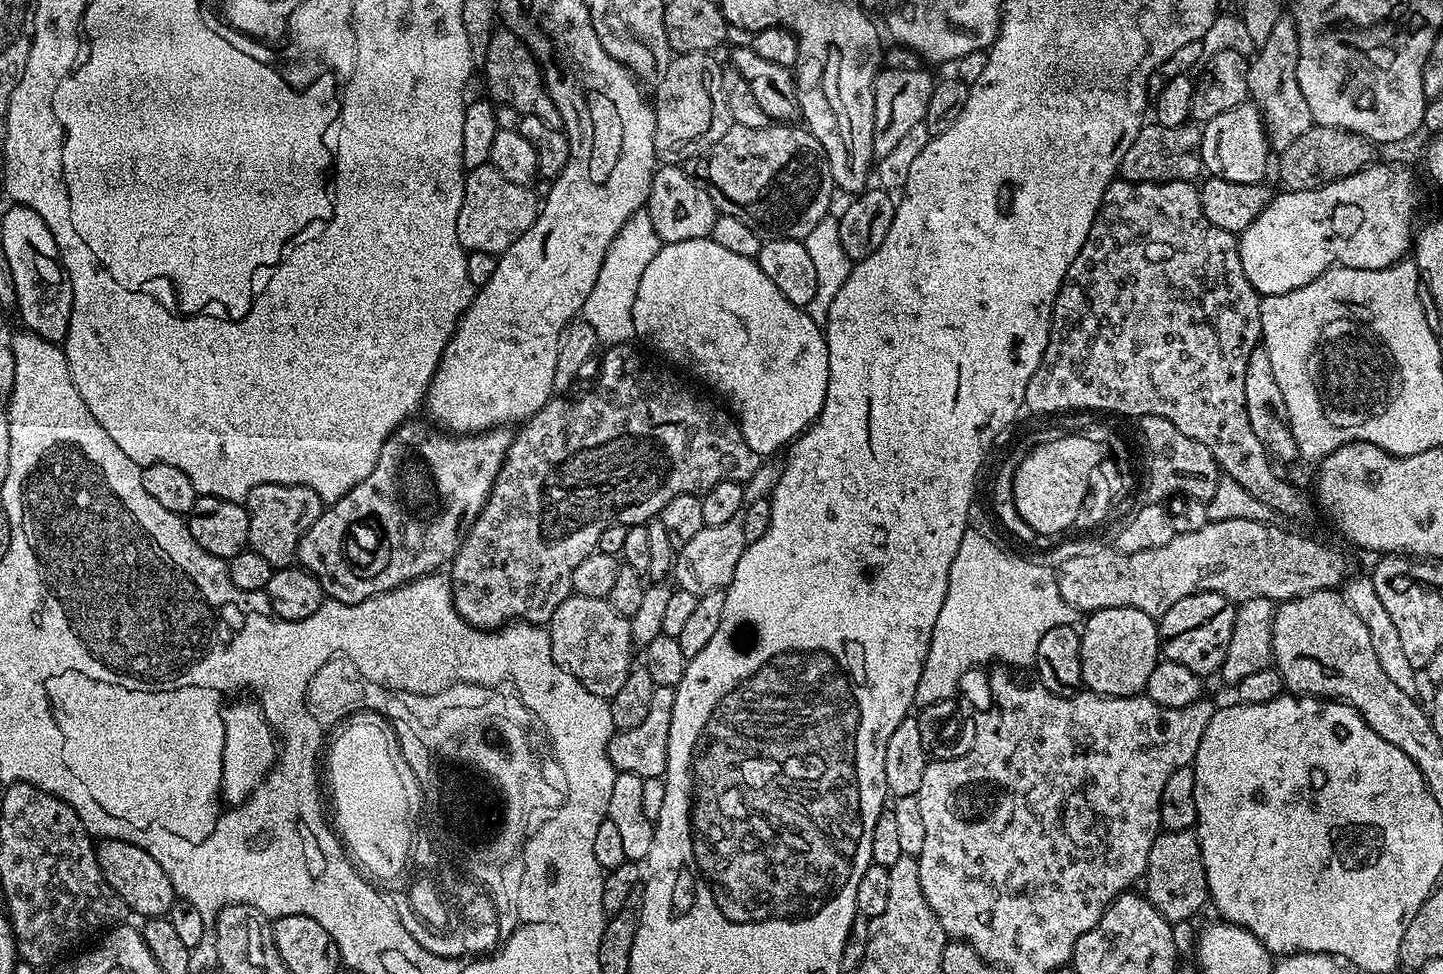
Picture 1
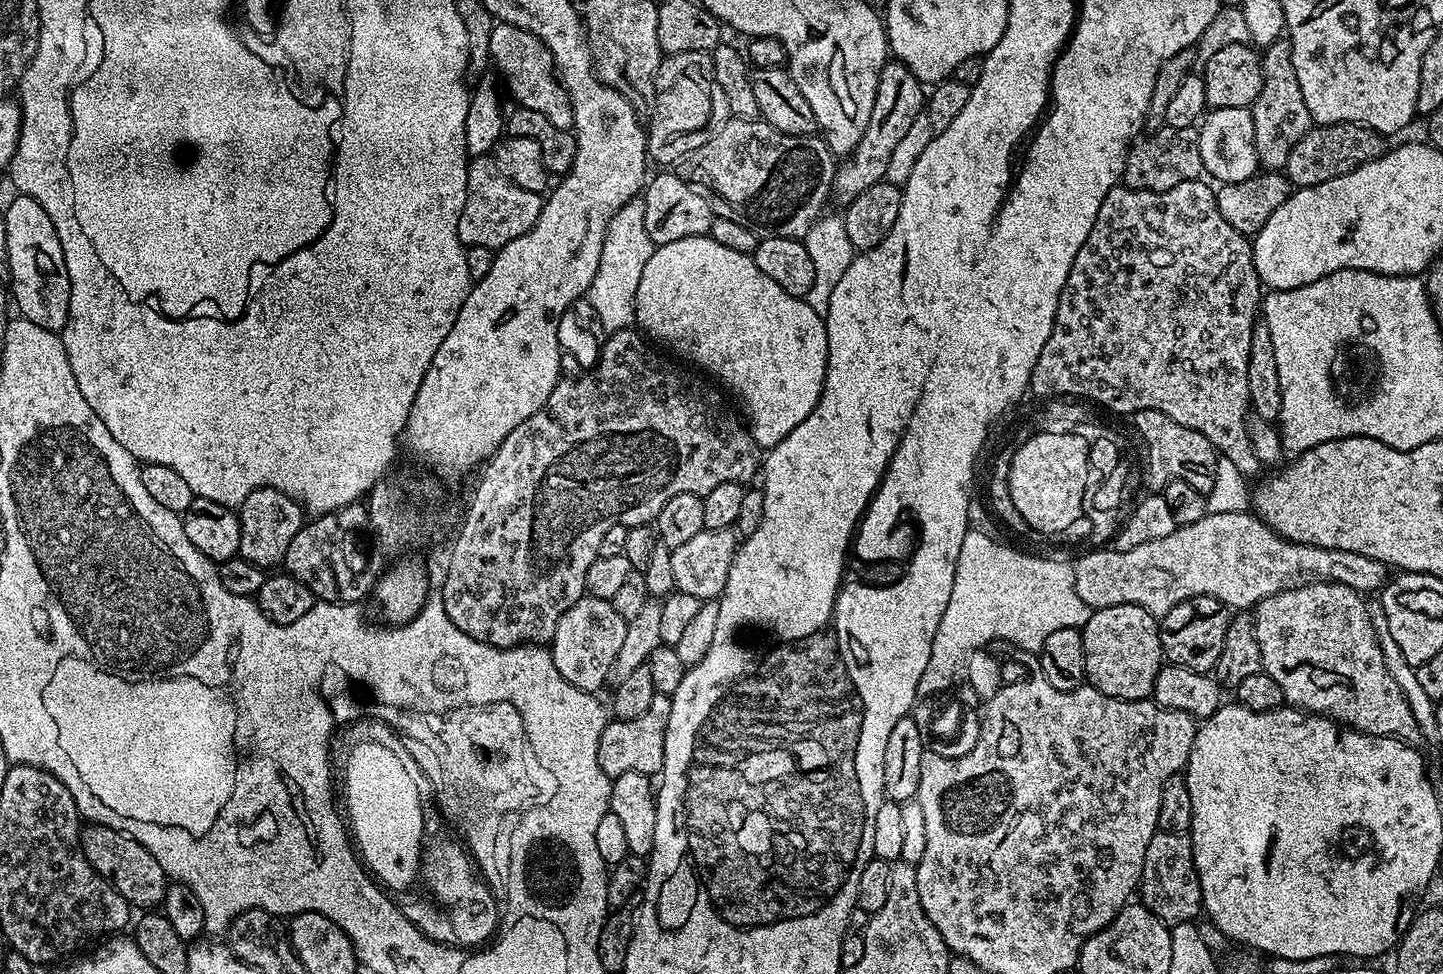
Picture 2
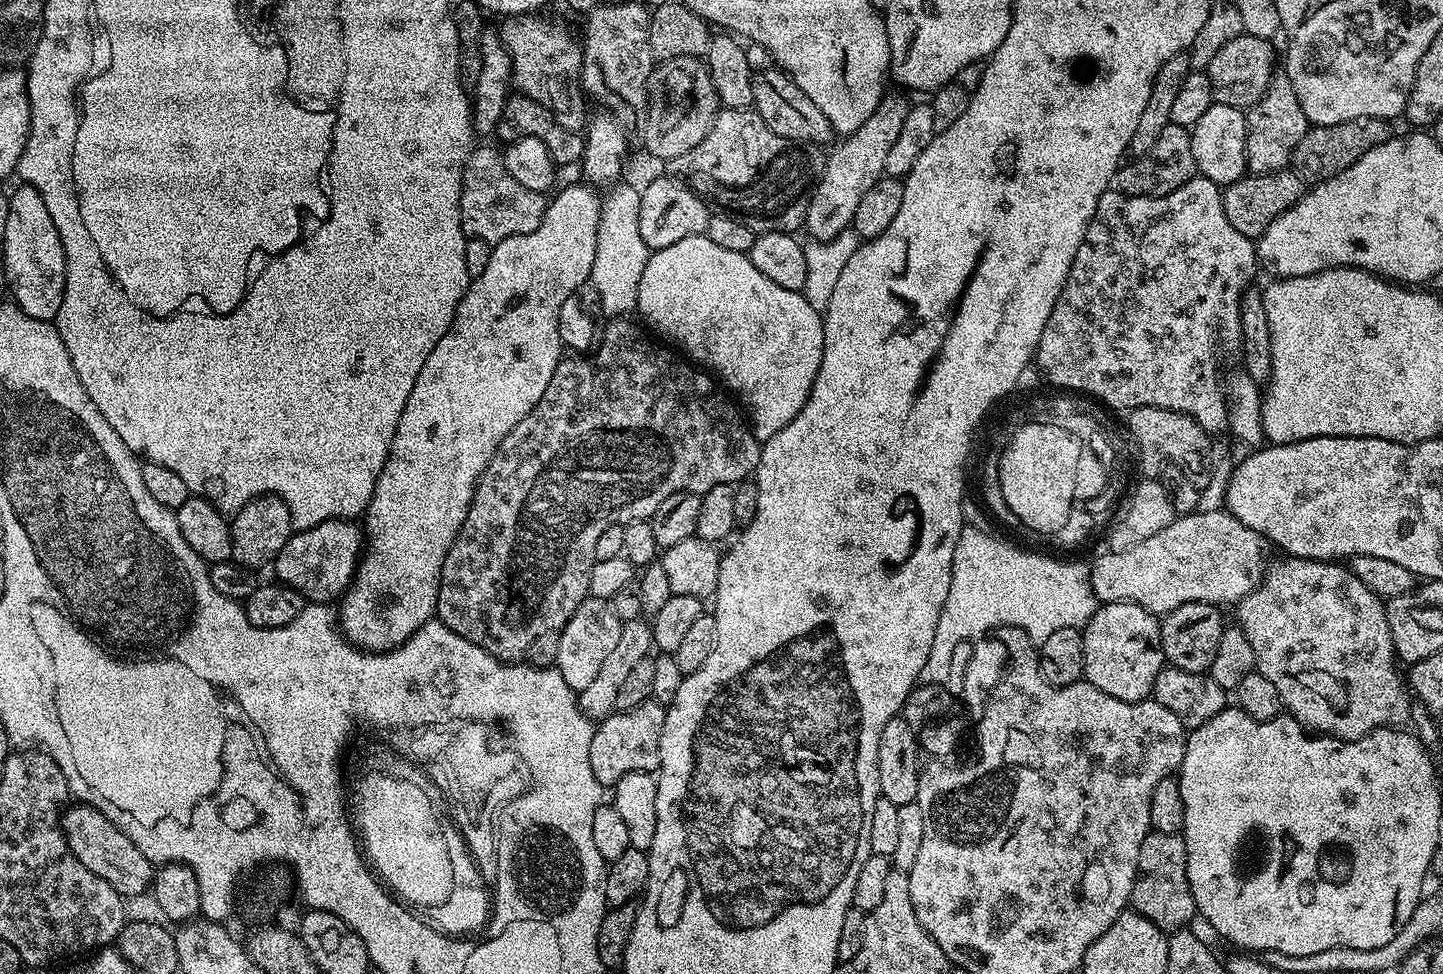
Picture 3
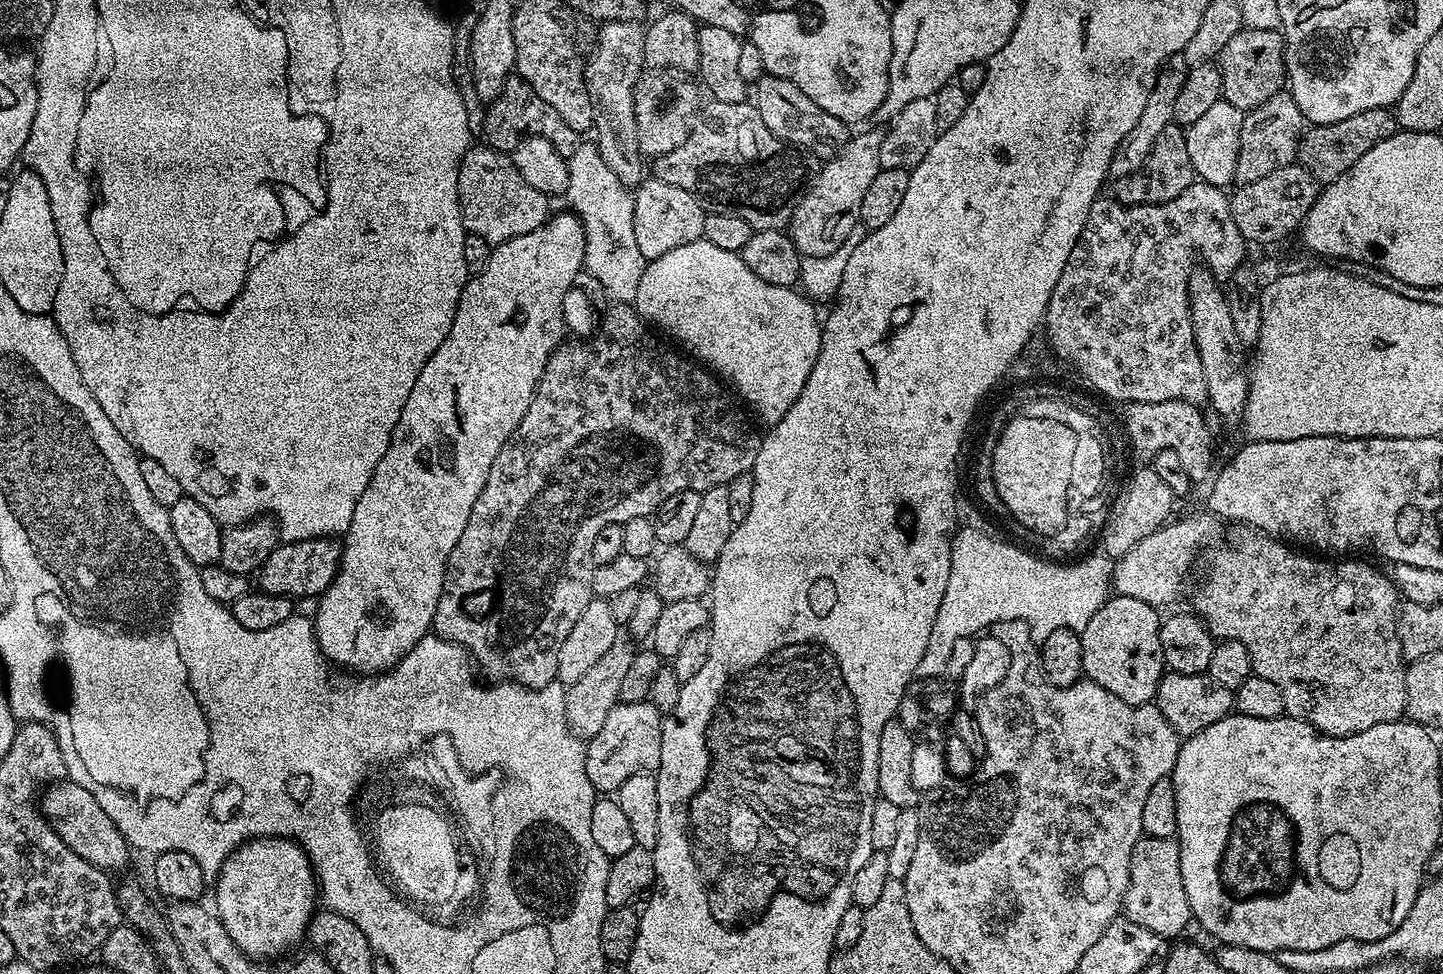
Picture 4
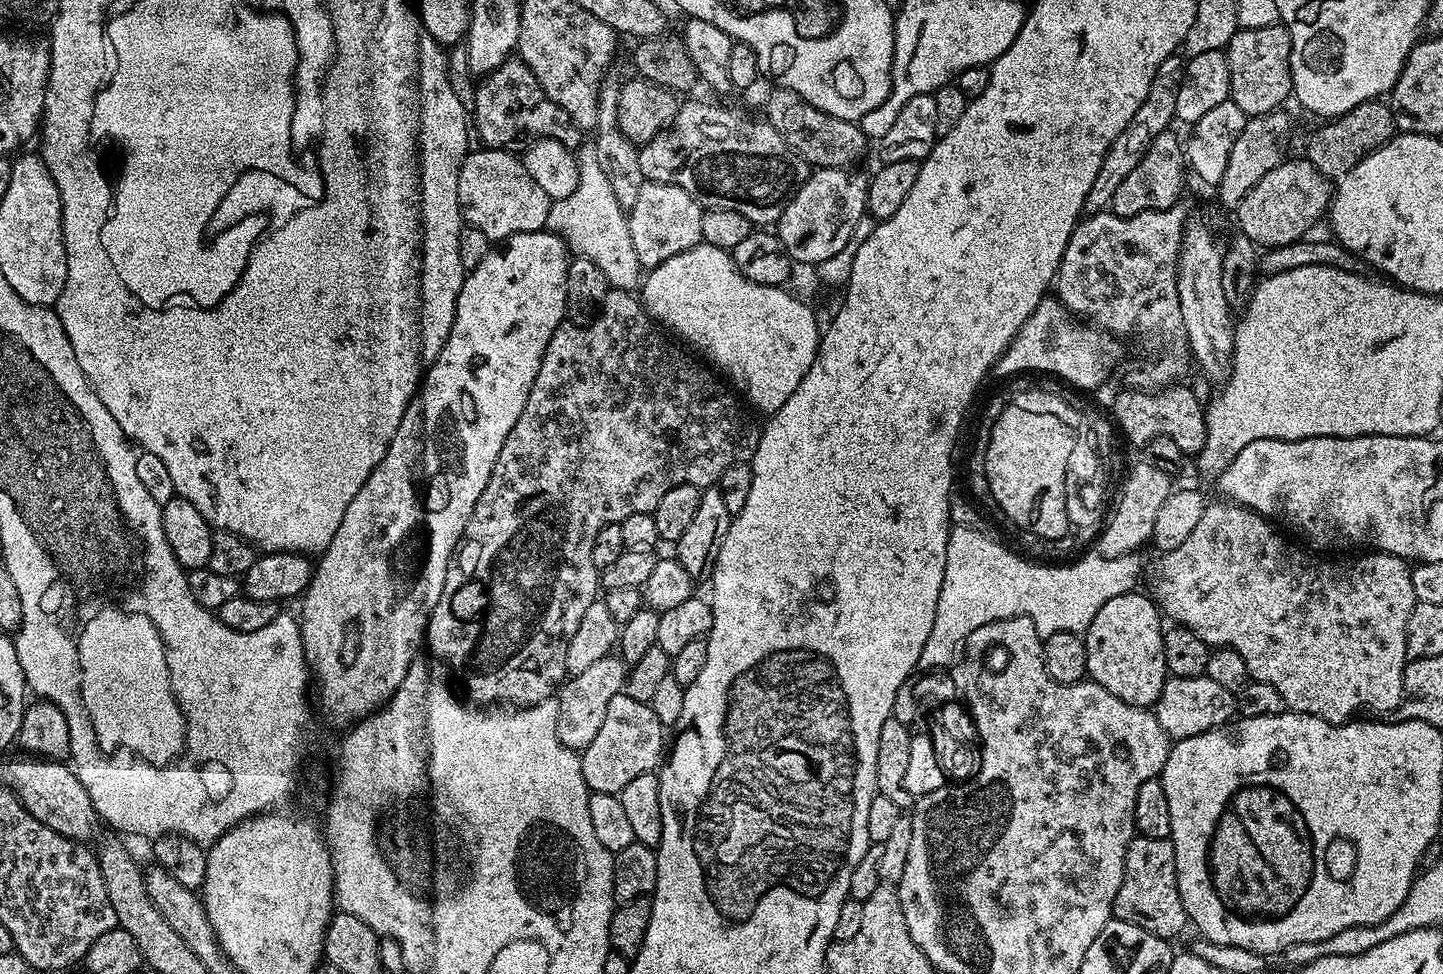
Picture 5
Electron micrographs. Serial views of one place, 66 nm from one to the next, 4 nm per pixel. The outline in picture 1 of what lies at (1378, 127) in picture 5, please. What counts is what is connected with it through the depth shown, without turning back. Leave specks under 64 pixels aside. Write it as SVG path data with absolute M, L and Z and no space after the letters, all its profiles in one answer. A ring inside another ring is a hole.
M1314 126L1310 130L1306 130L1306 134L1302 134L1302 138L1295 140L1291 146L1286 146L1284 152L1279 153L1280 180L1284 183L1283 187L1289 192L1314 190L1322 187L1324 184L1346 178L1355 172L1361 172L1377 159L1376 152L1378 152L1377 145L1364 136L1359 136L1356 132L1348 132L1344 128L1321 128Z

